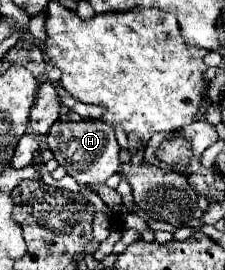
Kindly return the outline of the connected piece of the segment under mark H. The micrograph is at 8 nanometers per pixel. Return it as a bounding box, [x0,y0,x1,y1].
[48,113,120,185]

